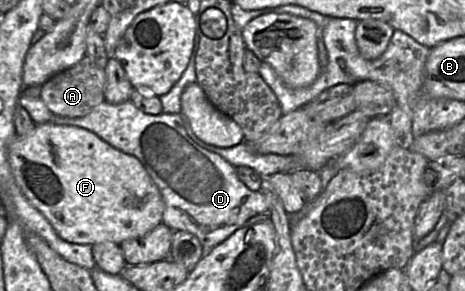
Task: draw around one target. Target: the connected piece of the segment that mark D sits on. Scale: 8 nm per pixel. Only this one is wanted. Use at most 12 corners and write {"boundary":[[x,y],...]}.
{"boundary":[[40,97],[37,125],[84,128],[138,158],[162,222],[203,256],[268,213],[233,165],[194,142],[180,114],[105,100],[79,118]]}

